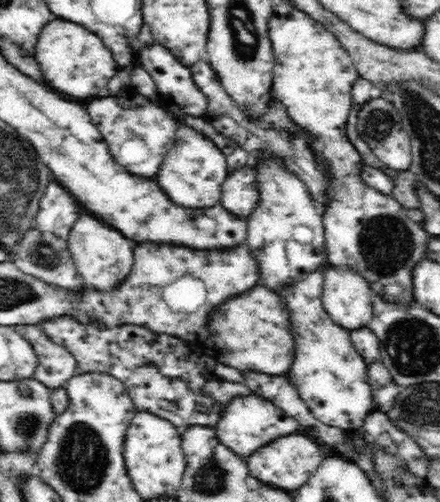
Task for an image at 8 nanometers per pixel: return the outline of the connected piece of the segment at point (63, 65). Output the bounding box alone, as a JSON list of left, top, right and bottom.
[36,18,121,98]

